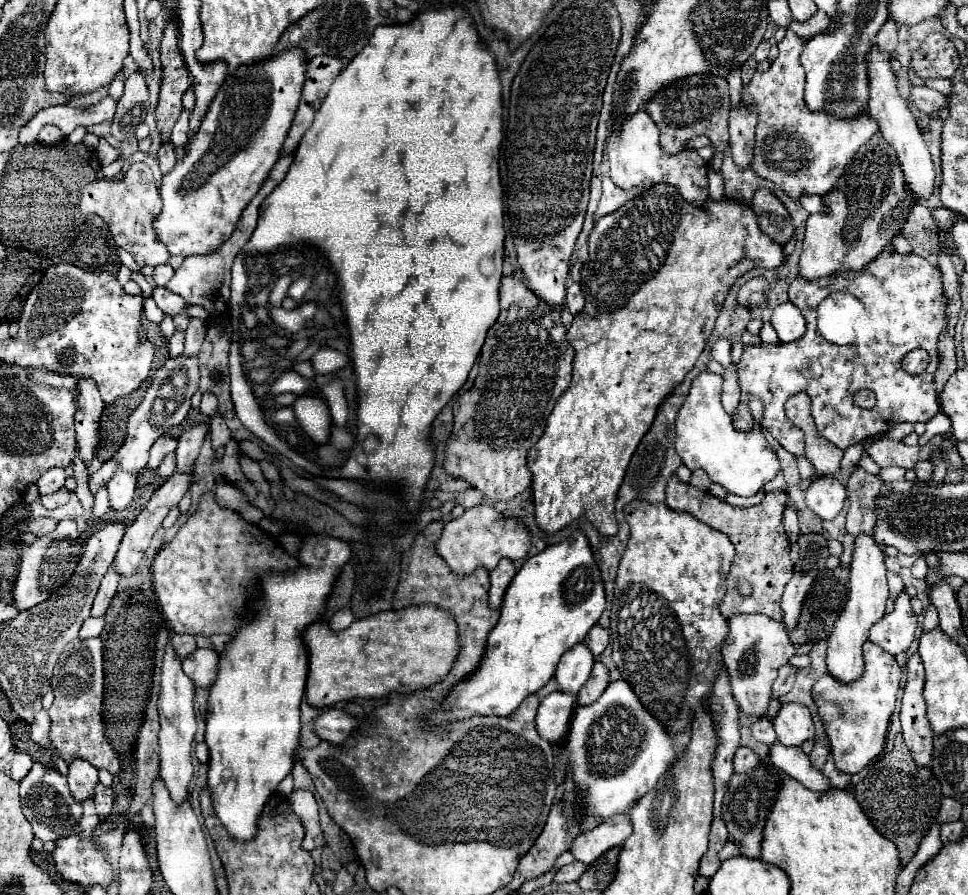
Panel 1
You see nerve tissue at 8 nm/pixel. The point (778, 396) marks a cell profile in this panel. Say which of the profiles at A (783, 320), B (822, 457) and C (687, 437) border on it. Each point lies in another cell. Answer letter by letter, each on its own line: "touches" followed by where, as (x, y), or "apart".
A: touches (805, 323)
B: touches (823, 436)
C: touches (742, 431)

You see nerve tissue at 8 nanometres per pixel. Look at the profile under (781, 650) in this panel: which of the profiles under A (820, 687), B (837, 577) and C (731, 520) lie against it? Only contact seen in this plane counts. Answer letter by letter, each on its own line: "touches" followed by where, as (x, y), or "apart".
A: apart
B: touches (790, 639)
C: touches (757, 613)

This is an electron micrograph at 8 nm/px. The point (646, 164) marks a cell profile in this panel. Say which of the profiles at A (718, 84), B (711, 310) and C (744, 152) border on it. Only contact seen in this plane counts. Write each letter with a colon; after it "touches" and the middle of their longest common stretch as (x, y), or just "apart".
A: touches (659, 135)
B: touches (680, 195)
C: apart

